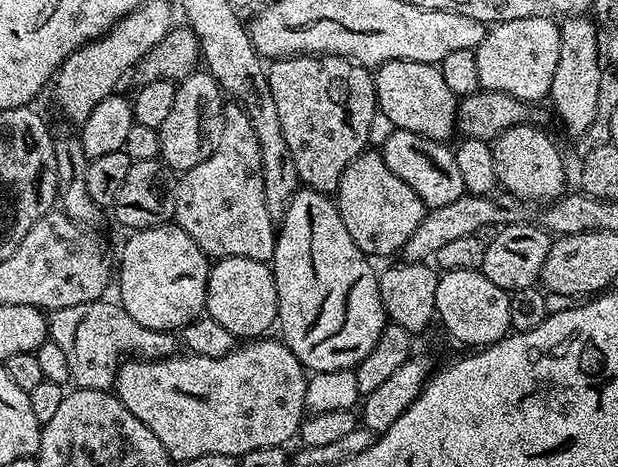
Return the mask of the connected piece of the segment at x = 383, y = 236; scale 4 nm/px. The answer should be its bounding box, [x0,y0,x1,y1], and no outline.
[334,150,426,258]

